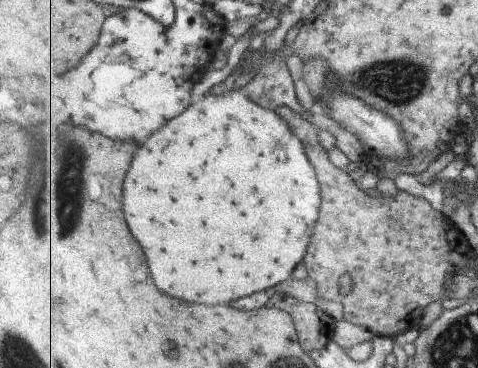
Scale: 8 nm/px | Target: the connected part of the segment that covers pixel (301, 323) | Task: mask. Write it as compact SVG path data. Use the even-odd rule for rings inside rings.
M276 293L268 307L276 307L292 315L306 351L322 348L333 339L336 322L325 316L316 304L300 302L290 295Z

